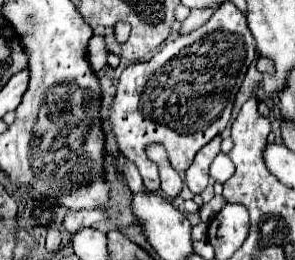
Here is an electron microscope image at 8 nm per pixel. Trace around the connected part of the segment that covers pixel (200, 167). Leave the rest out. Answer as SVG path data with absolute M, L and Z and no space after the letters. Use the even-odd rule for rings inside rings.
M218 135L214 141L204 145L200 153L194 157L192 165L186 171L186 183L192 193L202 193L208 185L208 165L214 161L214 157L220 153L220 141L222 137Z

